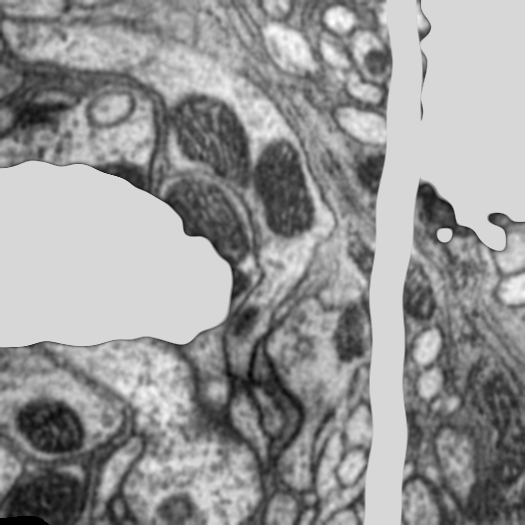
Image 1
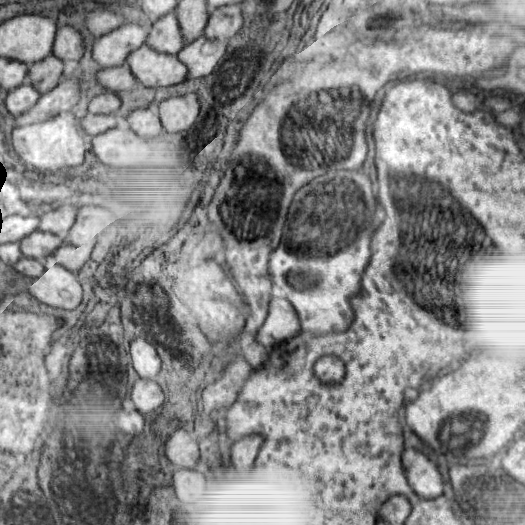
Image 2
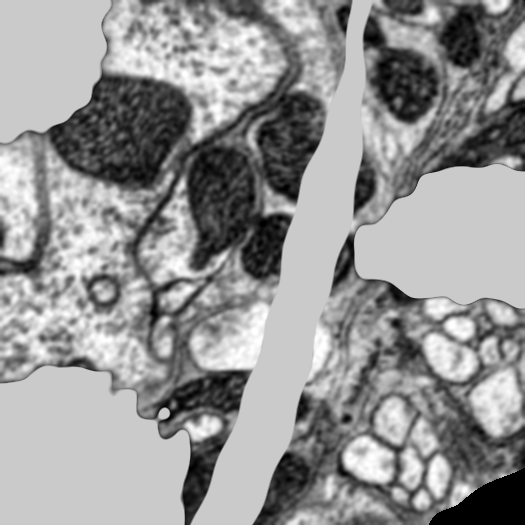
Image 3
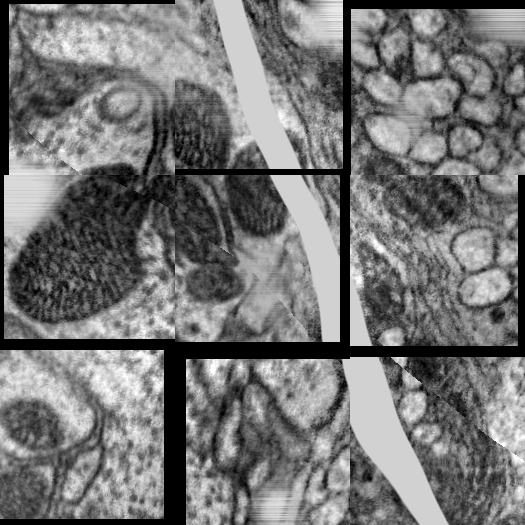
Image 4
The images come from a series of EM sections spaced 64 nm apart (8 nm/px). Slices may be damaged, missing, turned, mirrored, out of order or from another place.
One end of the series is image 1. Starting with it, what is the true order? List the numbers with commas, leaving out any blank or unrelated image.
1, 4, 2, 3

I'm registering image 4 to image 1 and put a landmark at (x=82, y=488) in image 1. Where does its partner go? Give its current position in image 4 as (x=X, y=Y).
(x=55, y=487)

